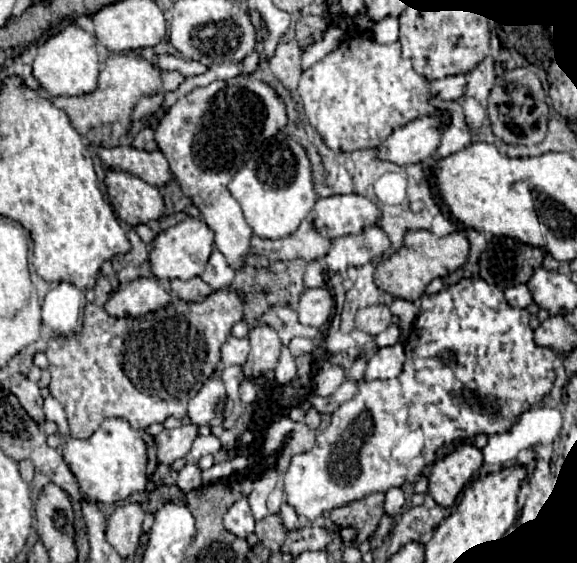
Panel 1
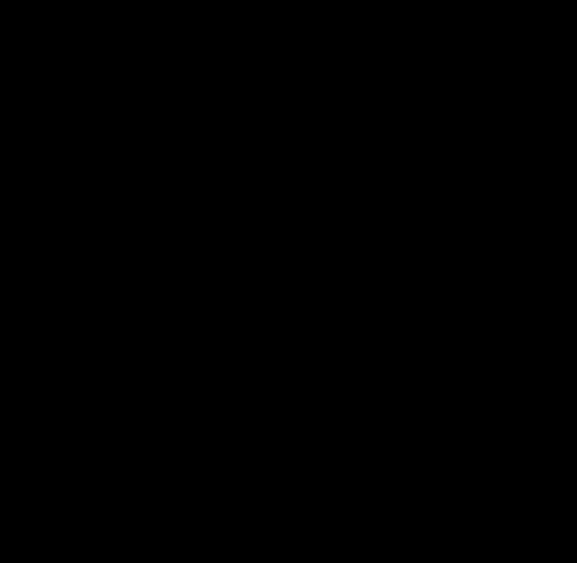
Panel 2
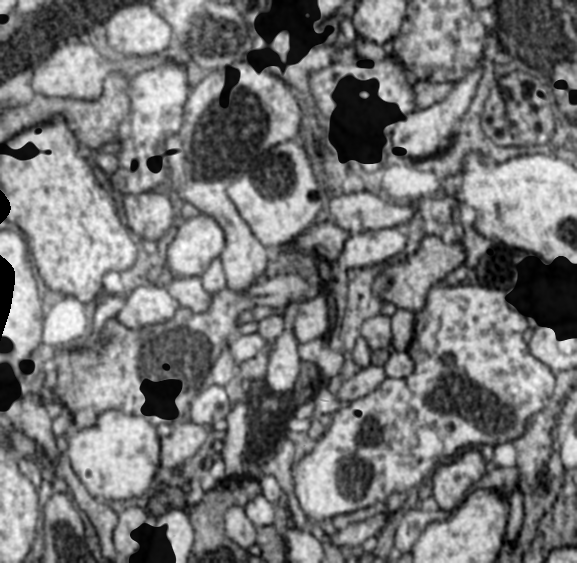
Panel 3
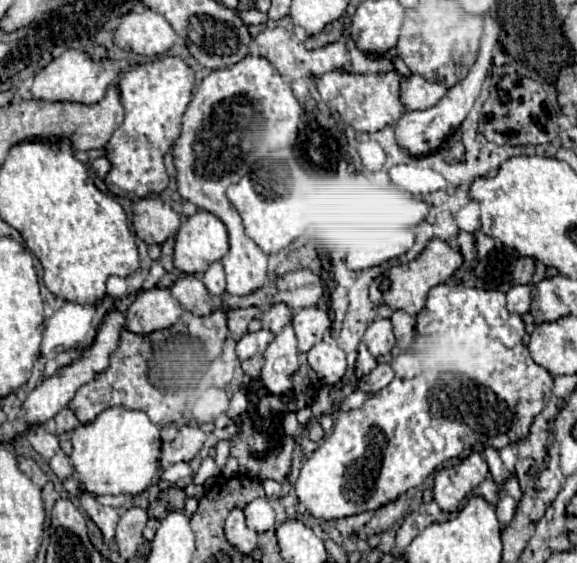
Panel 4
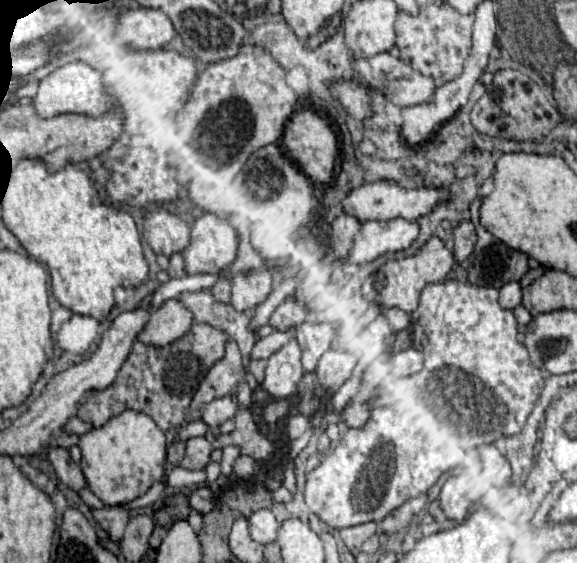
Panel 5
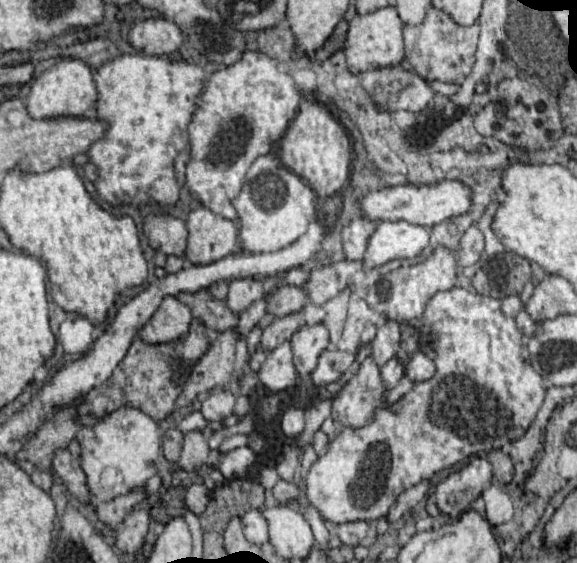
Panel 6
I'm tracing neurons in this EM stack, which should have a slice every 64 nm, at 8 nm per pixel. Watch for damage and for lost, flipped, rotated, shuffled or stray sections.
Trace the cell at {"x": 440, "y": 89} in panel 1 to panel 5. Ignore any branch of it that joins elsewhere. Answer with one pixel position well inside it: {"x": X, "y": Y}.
{"x": 401, "y": 84}

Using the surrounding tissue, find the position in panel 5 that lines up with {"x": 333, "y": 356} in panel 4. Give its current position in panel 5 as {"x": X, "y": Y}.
{"x": 339, "y": 361}

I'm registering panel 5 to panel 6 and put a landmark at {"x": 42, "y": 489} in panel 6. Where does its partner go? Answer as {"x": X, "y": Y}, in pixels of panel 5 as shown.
{"x": 47, "y": 495}

